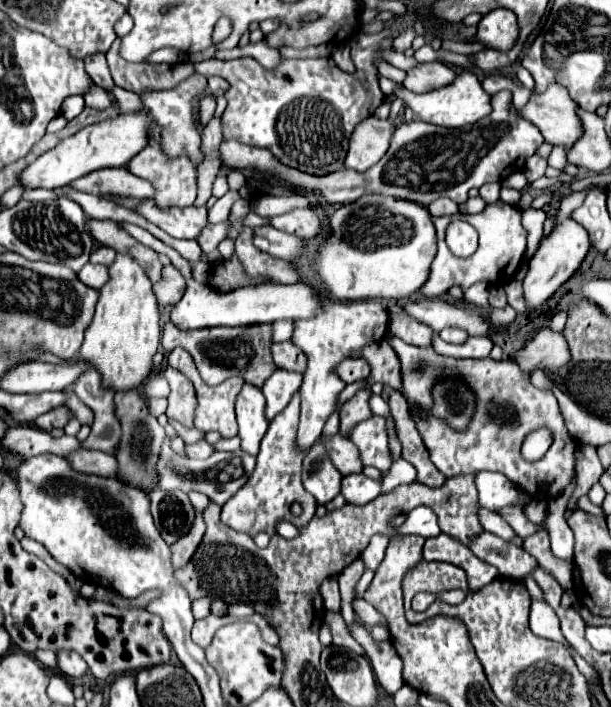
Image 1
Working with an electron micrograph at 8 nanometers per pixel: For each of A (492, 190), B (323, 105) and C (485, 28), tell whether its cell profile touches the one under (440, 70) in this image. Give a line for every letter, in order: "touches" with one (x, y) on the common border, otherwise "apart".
A: apart
B: touches (412, 67)
C: apart

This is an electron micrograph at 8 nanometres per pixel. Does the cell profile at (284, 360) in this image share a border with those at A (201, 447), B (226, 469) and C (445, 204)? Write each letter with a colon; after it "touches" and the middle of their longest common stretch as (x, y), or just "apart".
A: apart
B: apart
C: apart

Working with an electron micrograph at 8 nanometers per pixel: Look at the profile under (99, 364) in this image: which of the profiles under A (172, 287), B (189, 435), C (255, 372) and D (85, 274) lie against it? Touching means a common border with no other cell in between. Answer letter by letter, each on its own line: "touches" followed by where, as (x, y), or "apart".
A: touches (155, 295)
B: apart
C: touches (161, 336)
D: touches (108, 278)

